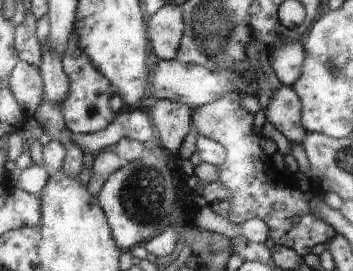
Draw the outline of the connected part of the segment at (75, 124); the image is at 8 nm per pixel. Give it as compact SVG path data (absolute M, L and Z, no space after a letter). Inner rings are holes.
M72 33L70 45L64 53L63 61L65 72L70 79L70 93L62 103L62 109L68 121L68 127L76 134L94 134L108 129L119 116L112 111L110 101L114 97L114 85L112 81L94 65L92 57L78 45L78 33Z

